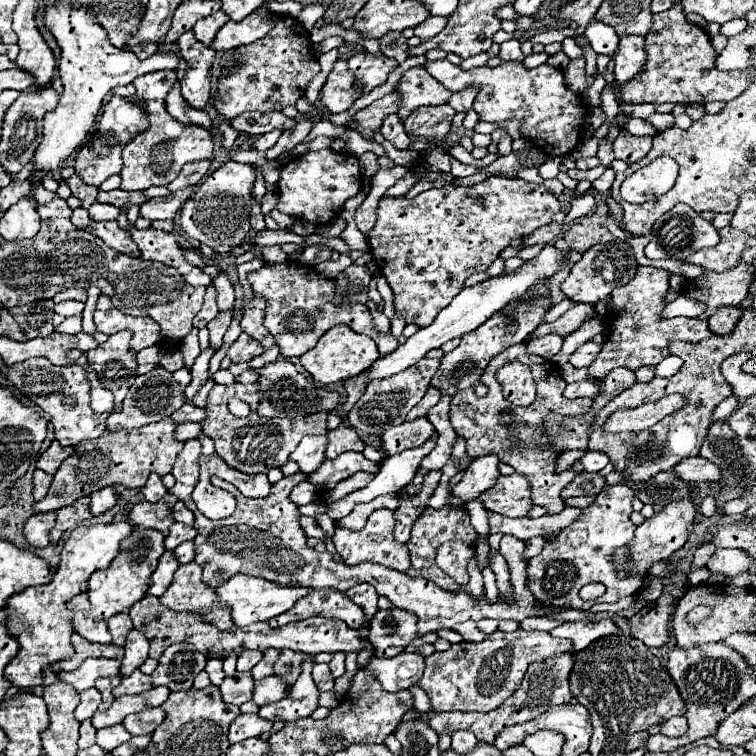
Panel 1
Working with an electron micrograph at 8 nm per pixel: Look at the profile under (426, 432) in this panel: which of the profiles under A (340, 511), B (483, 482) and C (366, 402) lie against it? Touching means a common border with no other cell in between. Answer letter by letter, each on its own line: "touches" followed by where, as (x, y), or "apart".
A: touches (410, 448)
B: apart
C: touches (387, 429)

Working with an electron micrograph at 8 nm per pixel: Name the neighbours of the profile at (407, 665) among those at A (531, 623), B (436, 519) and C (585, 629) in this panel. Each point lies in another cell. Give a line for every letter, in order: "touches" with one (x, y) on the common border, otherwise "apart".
A: apart
B: apart
C: apart

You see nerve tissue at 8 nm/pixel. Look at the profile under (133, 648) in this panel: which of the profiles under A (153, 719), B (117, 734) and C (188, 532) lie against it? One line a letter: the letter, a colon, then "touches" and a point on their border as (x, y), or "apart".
A: apart
B: apart
C: apart

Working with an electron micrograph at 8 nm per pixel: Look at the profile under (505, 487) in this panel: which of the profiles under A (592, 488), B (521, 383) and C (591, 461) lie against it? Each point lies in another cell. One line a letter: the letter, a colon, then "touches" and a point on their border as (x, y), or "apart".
A: apart
B: apart
C: apart

